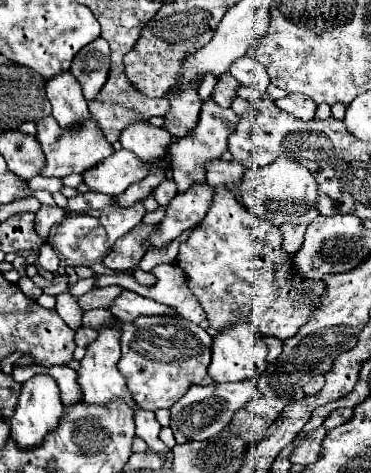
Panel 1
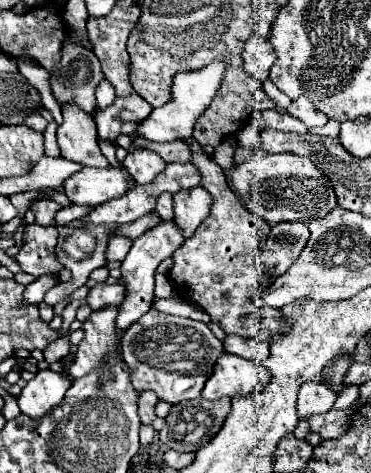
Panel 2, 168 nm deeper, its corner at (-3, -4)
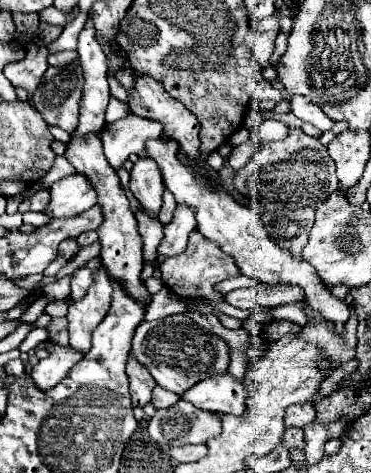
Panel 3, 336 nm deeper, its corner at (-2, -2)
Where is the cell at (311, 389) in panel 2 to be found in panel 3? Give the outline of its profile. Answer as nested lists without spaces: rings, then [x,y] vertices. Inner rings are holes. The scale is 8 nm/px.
[[[303,402],[303,404],[293,404],[289,410],[285,410],[285,428],[303,428],[309,422],[313,422],[313,402]]]

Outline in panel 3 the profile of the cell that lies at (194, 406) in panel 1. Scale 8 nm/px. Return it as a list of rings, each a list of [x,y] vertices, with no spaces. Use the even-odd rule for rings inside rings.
[[[179,400],[177,406],[157,410],[149,420],[149,436],[159,444],[207,444],[209,438],[215,438],[219,434],[221,418],[217,418],[217,414],[193,410],[193,406],[189,406],[185,400]]]

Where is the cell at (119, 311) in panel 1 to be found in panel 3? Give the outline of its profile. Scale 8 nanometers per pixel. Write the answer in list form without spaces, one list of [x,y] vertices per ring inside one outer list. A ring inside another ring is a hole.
[[[79,268],[79,270],[71,276],[71,292],[69,292],[69,296],[71,296],[73,300],[85,296],[85,290],[91,286],[91,282],[93,282],[91,270],[89,270],[89,268]]]

